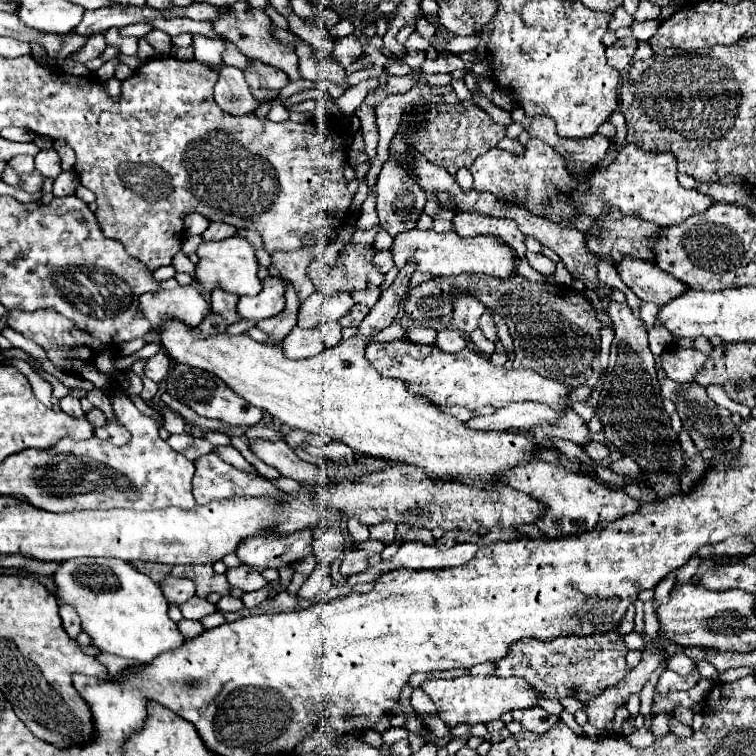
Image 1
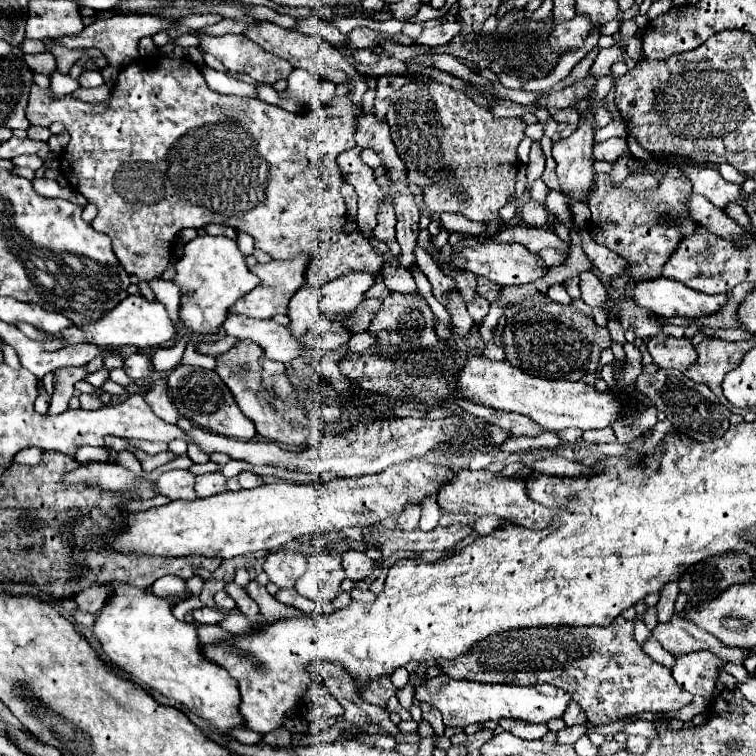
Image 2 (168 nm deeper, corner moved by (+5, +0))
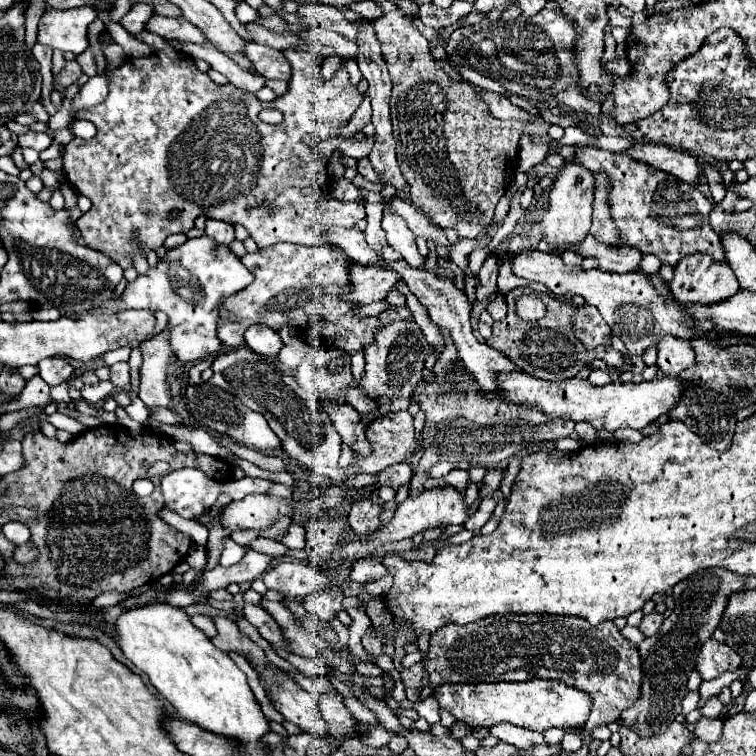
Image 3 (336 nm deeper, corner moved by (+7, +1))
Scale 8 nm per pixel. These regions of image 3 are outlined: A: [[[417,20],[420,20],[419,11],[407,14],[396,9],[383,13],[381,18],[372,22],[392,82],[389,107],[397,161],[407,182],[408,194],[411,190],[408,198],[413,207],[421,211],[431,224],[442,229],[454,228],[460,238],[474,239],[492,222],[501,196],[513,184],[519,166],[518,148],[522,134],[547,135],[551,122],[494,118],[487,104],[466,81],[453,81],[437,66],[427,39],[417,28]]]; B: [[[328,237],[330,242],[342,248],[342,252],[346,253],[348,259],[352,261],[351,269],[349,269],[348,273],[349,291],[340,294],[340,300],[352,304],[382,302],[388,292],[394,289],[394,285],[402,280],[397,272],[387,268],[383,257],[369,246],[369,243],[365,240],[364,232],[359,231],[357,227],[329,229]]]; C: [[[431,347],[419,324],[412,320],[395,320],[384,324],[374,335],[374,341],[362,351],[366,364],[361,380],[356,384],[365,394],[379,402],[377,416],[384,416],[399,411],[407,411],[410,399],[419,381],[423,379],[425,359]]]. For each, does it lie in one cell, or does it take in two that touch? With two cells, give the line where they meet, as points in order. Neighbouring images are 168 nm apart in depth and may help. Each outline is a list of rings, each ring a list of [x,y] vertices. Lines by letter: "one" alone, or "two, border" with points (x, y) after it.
A: one
B: two, border (352, 263), (371, 264), (386, 268)
C: one

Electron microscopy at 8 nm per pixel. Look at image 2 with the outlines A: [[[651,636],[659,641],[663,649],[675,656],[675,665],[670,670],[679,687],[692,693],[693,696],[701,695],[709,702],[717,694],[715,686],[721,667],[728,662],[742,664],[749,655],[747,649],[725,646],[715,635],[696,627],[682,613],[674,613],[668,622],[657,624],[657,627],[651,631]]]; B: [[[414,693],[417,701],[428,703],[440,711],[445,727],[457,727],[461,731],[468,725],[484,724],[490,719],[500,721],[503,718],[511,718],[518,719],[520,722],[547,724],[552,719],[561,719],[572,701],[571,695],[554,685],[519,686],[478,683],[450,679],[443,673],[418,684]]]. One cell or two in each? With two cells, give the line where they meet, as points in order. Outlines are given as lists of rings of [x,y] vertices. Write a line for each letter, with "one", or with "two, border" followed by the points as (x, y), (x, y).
A: two, border (676, 658), (680, 654), (705, 649), (728, 661)
B: one

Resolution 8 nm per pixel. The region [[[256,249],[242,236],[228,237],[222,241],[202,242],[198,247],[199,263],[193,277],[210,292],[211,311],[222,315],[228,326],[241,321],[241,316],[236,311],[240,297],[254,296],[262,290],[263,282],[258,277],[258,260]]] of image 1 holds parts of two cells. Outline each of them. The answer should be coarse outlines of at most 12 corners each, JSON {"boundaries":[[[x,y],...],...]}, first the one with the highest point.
{"boundaries":[[[242,236],[202,242],[193,277],[238,298],[262,290],[256,249]],[[215,286],[209,296],[211,311],[228,326],[241,321],[235,293]]]}

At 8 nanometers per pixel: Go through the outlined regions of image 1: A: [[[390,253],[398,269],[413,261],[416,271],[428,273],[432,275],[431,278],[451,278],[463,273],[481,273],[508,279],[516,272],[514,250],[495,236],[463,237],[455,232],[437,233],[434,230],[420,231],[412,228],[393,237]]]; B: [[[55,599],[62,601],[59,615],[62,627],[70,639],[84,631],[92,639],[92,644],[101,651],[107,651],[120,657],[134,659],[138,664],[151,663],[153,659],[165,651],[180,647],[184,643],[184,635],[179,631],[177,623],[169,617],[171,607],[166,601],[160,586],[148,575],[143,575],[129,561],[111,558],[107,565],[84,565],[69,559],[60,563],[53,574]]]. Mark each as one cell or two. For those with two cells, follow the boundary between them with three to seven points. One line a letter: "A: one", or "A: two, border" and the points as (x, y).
A: one
B: two, border (64, 604), (69, 605), (75, 611), (82, 630)

